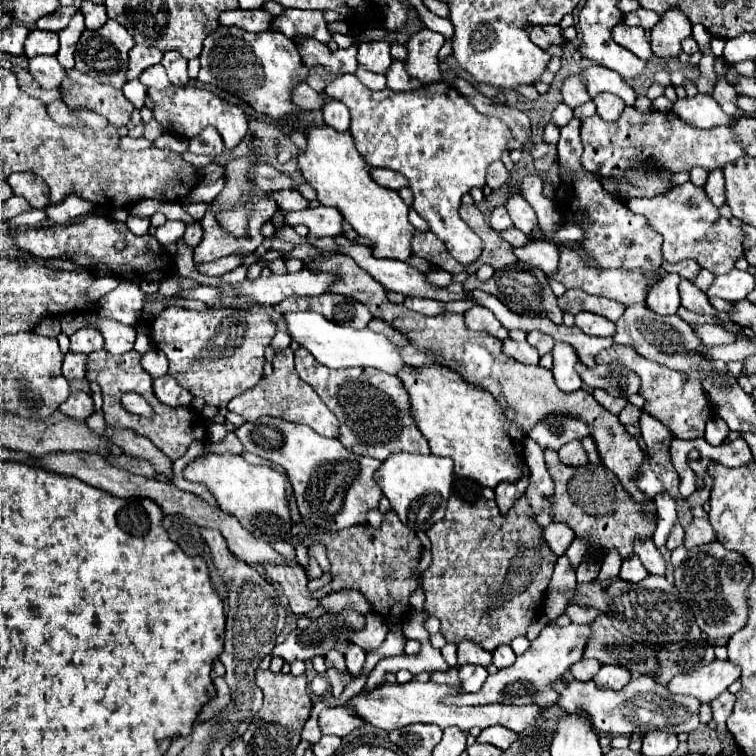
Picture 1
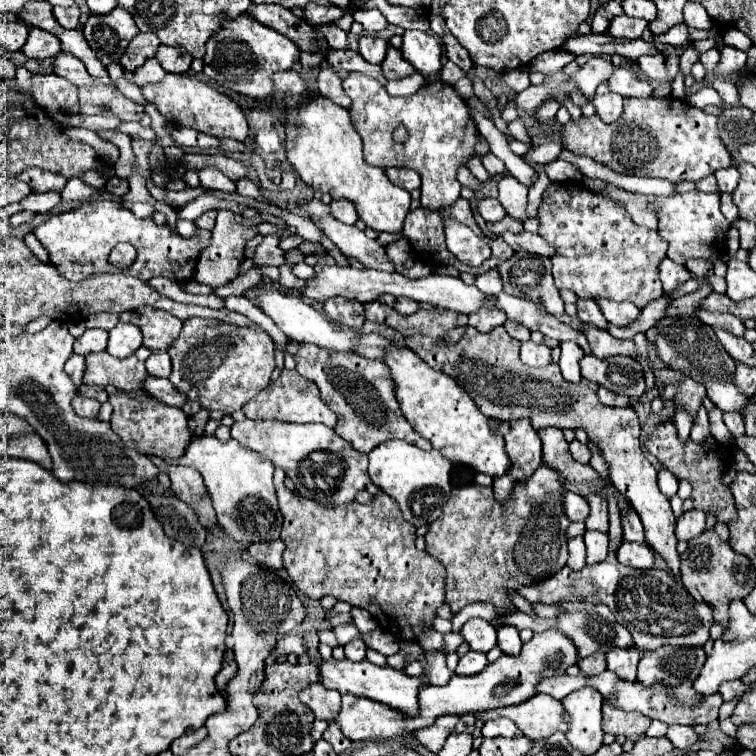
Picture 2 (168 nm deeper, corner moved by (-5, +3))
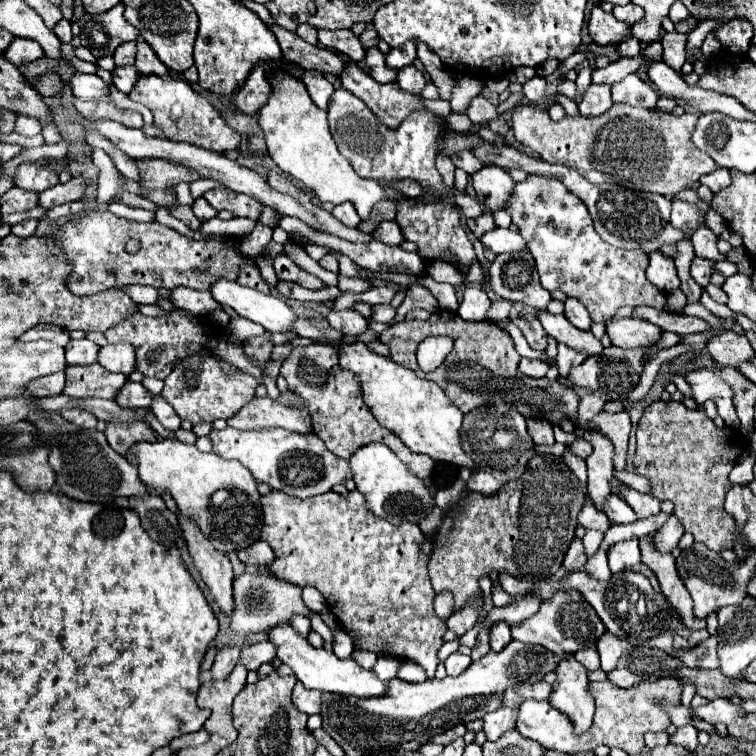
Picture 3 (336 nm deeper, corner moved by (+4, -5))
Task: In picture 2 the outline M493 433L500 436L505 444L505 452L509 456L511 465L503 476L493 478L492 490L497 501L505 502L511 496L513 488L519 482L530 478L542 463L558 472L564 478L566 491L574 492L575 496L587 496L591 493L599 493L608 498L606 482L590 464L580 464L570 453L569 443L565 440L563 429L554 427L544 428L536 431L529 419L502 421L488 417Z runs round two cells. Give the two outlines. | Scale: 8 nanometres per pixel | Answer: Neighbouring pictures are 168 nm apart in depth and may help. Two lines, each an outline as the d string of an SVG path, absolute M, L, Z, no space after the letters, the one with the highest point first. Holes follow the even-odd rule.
M488 417L493 433L500 436L511 465L503 476L493 478L497 501L505 502L519 482L530 478L542 464L542 443L529 419L502 421Z
M554 427L544 428L537 431L539 439L542 443L542 463L547 464L551 469L558 472L558 475L564 478L566 491L574 492L575 496L587 496L591 493L599 493L604 498L608 498L606 482L601 479L601 476L596 472L590 464L580 464L573 458L570 453L569 443L565 440L563 429Z

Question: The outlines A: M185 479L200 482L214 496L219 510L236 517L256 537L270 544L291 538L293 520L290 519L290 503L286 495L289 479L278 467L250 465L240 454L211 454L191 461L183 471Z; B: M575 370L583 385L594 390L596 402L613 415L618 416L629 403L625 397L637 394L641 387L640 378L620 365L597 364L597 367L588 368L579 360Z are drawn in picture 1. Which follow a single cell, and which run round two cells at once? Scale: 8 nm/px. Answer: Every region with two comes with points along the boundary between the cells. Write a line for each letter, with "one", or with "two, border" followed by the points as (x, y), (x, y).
A: one
B: two, border (593, 389), (596, 387), (603, 388), (610, 394), (624, 398)

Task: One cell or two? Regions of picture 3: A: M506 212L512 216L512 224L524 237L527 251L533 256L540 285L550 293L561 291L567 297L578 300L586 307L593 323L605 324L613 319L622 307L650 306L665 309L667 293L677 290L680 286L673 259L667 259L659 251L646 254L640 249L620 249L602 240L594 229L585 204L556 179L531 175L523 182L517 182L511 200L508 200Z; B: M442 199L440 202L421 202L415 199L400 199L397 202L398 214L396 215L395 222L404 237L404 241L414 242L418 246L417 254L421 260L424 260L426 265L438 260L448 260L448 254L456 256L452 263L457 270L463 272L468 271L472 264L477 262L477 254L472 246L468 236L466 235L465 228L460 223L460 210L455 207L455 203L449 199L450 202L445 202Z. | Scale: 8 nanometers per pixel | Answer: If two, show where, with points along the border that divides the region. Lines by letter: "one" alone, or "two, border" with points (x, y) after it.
A: two, border (648, 254), (645, 275), (660, 290), (666, 293)
B: one

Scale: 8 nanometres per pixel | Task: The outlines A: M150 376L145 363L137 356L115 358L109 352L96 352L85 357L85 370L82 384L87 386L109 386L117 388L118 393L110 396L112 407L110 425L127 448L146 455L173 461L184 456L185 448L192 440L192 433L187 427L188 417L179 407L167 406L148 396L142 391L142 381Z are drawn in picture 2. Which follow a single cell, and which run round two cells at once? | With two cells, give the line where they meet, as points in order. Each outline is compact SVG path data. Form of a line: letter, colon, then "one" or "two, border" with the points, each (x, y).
A: one

